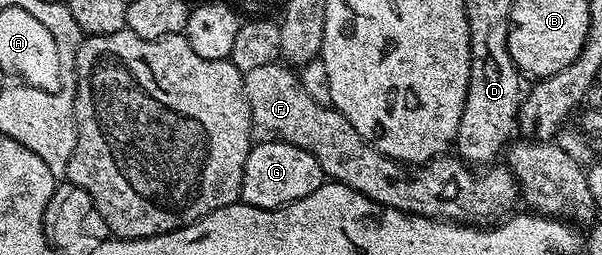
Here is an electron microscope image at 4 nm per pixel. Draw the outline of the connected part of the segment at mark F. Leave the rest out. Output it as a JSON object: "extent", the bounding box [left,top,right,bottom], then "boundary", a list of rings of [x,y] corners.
{"extent":[244,61,521,227],"boundary":[[[278,61],[244,72],[245,96],[251,113],[254,140],[262,143],[286,143],[295,145],[299,149],[307,149],[307,153],[315,156],[323,173],[332,182],[347,185],[363,193],[368,199],[374,199],[382,207],[406,211],[408,215],[422,215],[428,219],[443,219],[474,227],[489,227],[500,224],[506,216],[518,210],[521,189],[517,186],[517,179],[508,166],[489,165],[478,170],[481,172],[476,175],[473,172],[476,170],[464,159],[446,153],[430,159],[428,163],[414,166],[410,170],[406,164],[379,153],[379,149],[375,149],[373,144],[367,142],[357,132],[355,125],[351,125],[351,121],[347,121],[347,117],[343,117],[343,113],[339,113],[336,107],[314,101],[308,95],[307,89],[303,89],[300,78],[294,72],[292,75],[288,70],[292,71],[284,62]]]}

